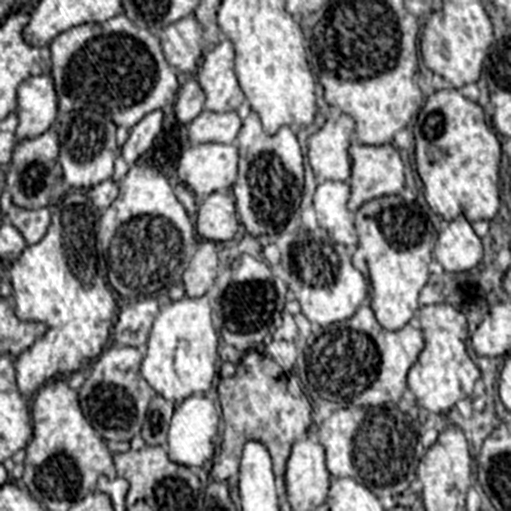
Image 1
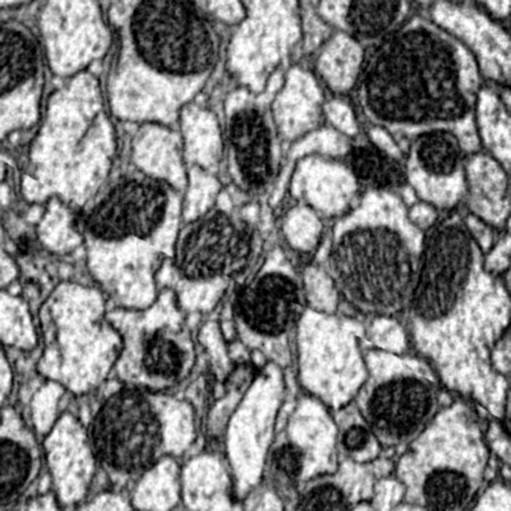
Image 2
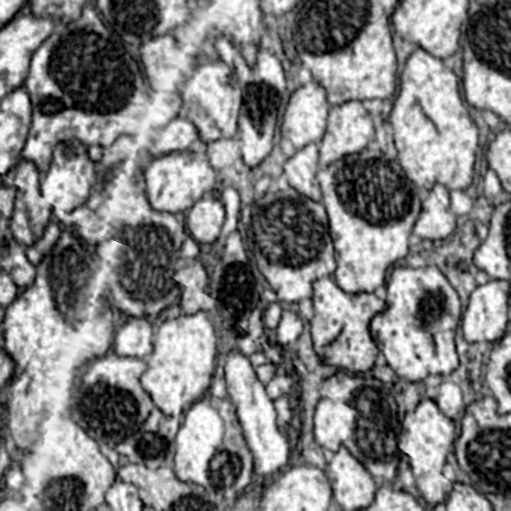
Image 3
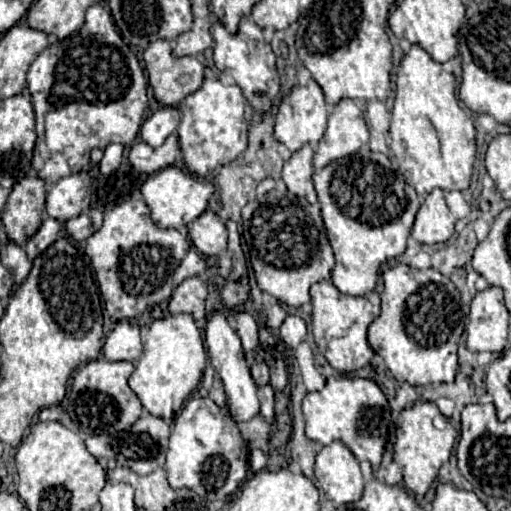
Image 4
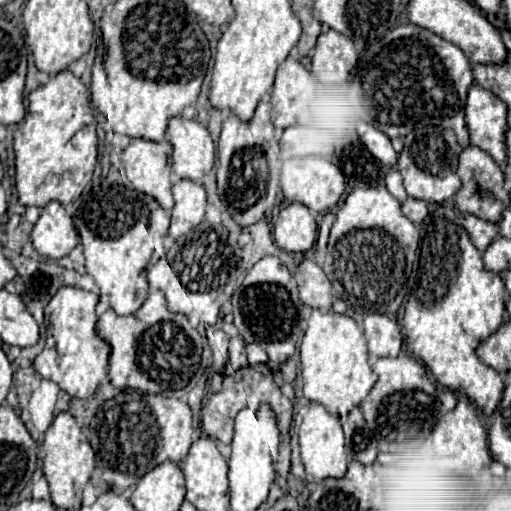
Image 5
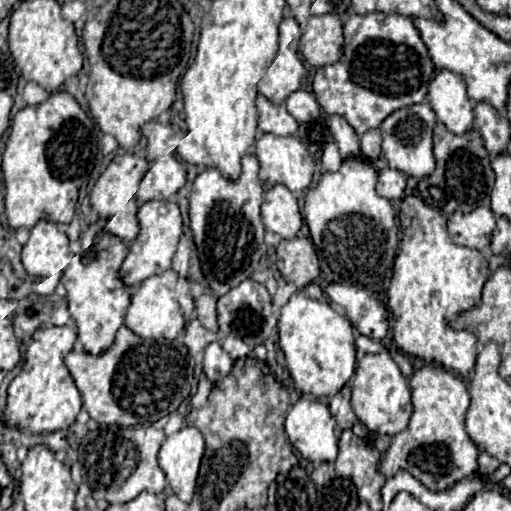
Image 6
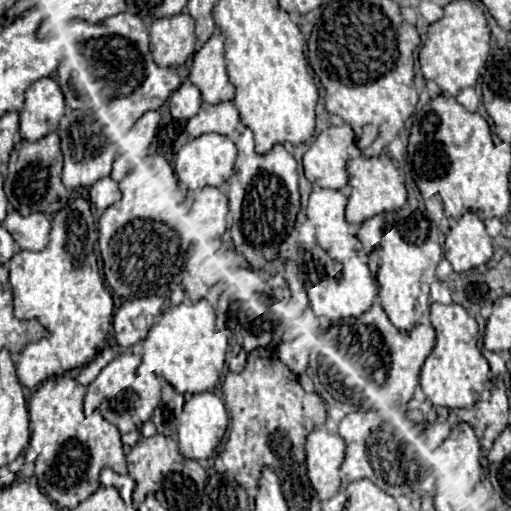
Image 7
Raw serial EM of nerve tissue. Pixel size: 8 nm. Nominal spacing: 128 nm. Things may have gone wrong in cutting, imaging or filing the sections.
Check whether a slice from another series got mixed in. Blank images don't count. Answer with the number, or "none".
none

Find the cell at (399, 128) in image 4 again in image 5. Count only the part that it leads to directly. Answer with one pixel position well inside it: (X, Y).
(54, 150)

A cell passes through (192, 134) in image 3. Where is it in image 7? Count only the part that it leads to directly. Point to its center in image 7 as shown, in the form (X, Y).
(223, 119)

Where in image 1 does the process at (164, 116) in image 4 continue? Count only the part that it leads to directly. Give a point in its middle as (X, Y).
(189, 103)

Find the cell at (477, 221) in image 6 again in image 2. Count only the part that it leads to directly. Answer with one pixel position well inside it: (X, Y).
(484, 236)

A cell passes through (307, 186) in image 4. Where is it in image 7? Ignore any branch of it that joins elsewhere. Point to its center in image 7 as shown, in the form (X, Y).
(326, 207)

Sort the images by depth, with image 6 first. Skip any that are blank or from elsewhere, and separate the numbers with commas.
6, 7, 1, 5, 2, 3, 4

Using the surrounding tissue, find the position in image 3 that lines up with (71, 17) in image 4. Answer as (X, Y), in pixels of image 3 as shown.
(63, 17)

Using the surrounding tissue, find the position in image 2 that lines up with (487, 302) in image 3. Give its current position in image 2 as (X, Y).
(13, 309)

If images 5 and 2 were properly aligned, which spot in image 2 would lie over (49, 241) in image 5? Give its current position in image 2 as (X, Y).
(46, 245)

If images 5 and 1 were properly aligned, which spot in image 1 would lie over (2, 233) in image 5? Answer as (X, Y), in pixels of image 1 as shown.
(505, 240)

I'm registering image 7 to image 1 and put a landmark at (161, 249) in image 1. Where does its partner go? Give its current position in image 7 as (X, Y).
(157, 258)

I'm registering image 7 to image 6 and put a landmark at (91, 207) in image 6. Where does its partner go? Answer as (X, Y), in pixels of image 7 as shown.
(429, 206)

